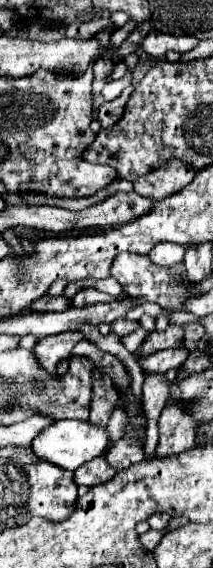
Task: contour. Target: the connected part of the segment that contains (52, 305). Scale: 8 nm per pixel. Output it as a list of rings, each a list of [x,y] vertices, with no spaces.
[[[44,295],[44,299],[36,301],[34,305],[30,305],[30,309],[26,311],[66,311],[72,307],[72,299],[60,295],[60,297],[50,297],[50,295]]]

